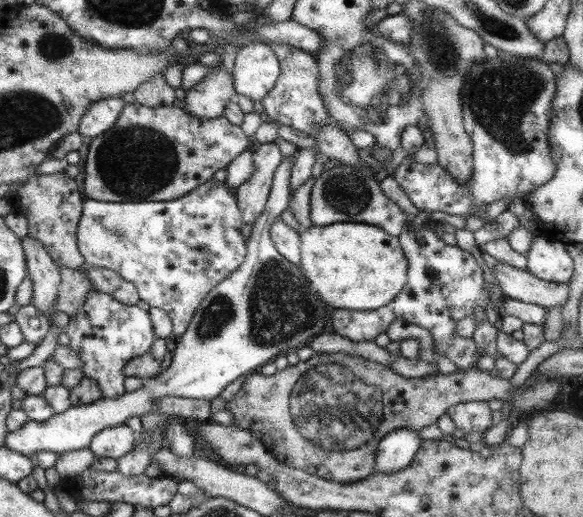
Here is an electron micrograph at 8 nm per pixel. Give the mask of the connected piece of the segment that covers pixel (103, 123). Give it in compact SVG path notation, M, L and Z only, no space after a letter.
M112 97L94 102L89 106L85 116L81 117L77 131L82 137L88 136L88 138L94 138L102 134L116 122L124 105L125 103L121 98Z

